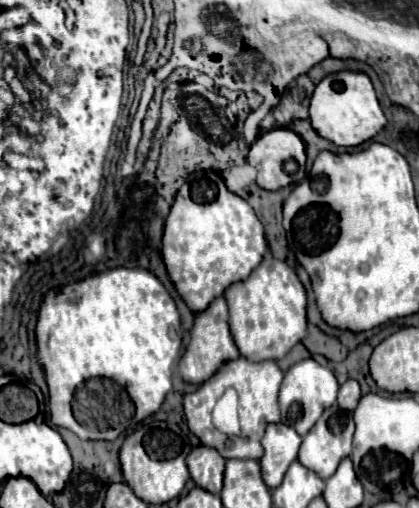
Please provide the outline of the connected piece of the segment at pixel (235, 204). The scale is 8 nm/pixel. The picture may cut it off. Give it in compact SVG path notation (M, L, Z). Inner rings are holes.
M192 174L176 192L164 222L162 258L174 288L192 312L202 312L232 282L246 280L266 252L264 228L252 206L230 192L220 174Z

